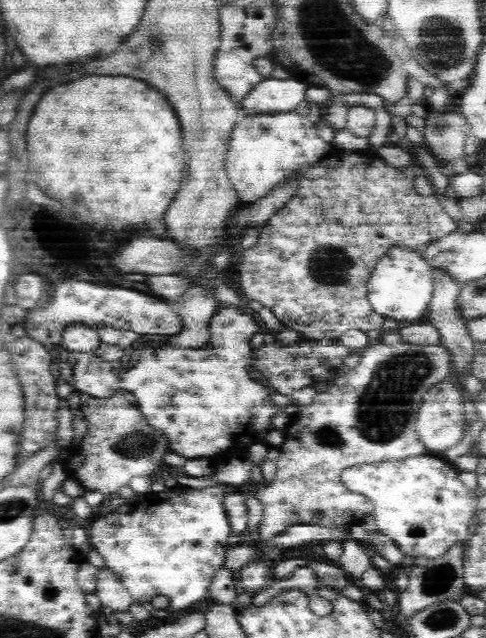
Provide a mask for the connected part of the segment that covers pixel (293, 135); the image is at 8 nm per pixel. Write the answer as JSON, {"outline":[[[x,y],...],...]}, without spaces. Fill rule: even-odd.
{"outline":[[[295,110],[240,116],[232,130],[224,164],[229,180],[245,204],[259,201],[305,164],[316,163],[333,146],[317,134],[317,124]]]}

